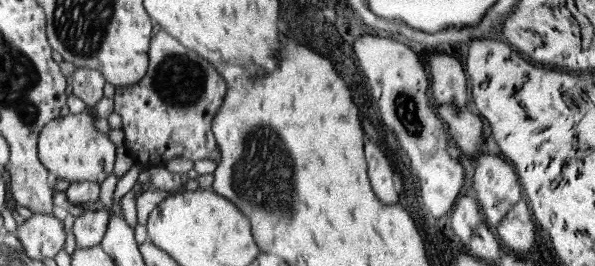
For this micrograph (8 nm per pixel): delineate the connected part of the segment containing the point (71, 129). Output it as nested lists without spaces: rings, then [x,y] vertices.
[[[85,109],[81,113],[60,115],[52,119],[40,131],[38,137],[39,161],[50,171],[53,179],[61,178],[71,182],[94,181],[101,183],[111,173],[115,163],[115,145],[109,136],[101,133],[95,126],[96,116],[92,110]]]

